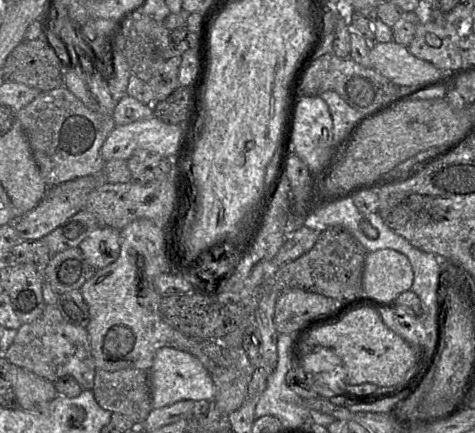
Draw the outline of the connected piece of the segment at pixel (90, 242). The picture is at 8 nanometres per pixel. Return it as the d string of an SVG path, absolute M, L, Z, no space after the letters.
M101 226L78 246L88 263L96 270L117 260L120 254L120 230Z

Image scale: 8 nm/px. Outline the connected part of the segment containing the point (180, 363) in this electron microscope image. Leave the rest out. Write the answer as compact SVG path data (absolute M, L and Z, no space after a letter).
M171 347L157 350L152 367L148 371L152 409L159 409L173 403L191 400L194 402L207 402L214 399L215 385L211 374L206 370L198 358Z

